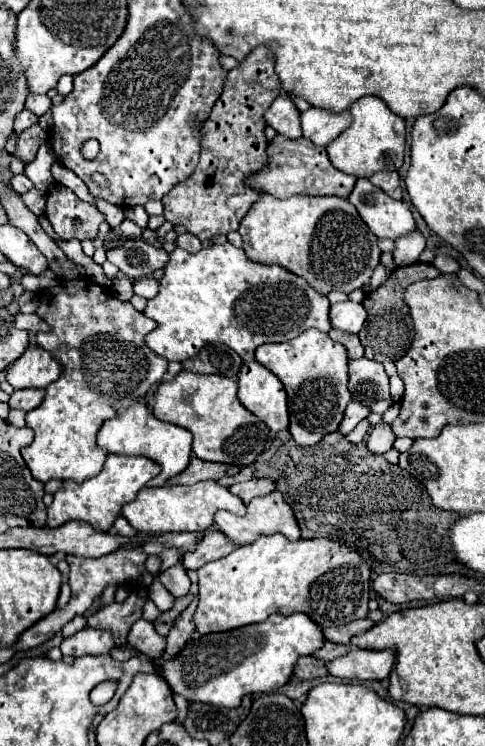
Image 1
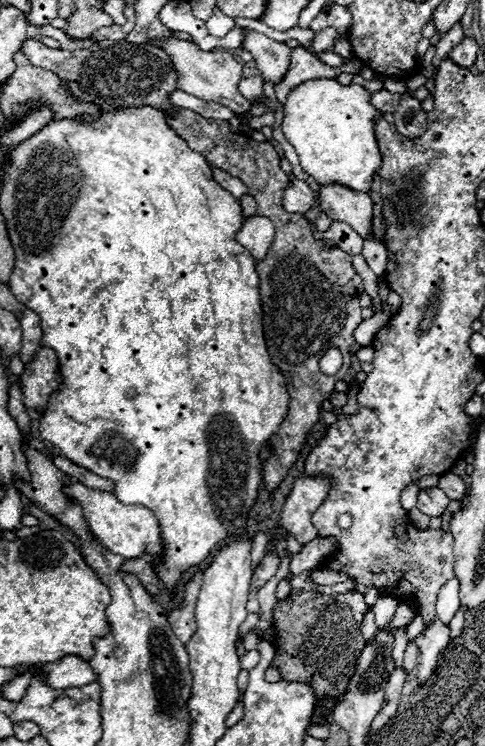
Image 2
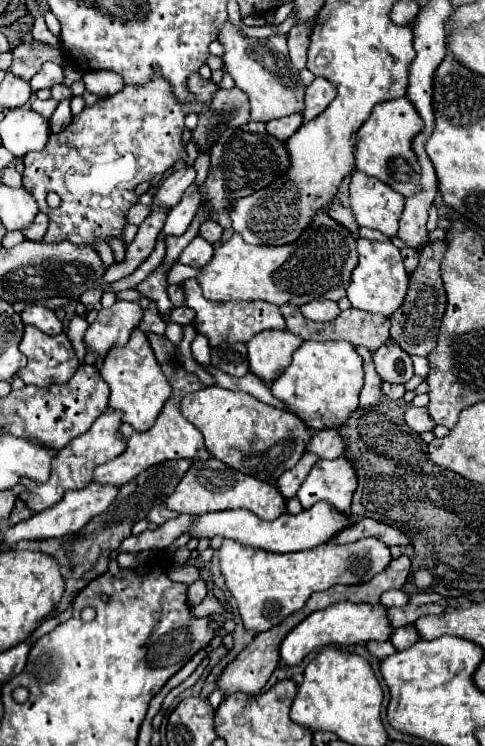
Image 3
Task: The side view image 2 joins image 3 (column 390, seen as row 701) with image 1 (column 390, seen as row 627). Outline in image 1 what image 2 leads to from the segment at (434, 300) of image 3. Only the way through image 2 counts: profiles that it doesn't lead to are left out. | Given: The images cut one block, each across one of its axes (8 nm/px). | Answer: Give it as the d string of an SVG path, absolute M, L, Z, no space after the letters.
M418 262L418 264L402 266L402 268L396 268L378 290L366 294L366 298L364 298L362 304L368 310L368 322L364 324L364 328L358 334L358 338L360 338L362 346L364 346L366 358L370 358L374 362L388 362L388 360L396 362L396 360L400 360L408 352L410 342L414 338L414 326L412 326L412 318L410 318L408 306L402 300L404 288L410 282L424 280L424 278L436 278L438 274L440 272L432 264Z

